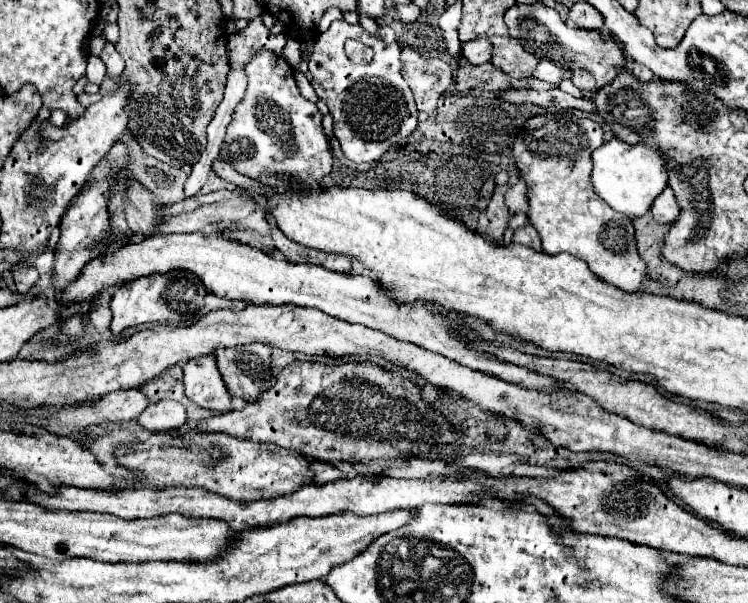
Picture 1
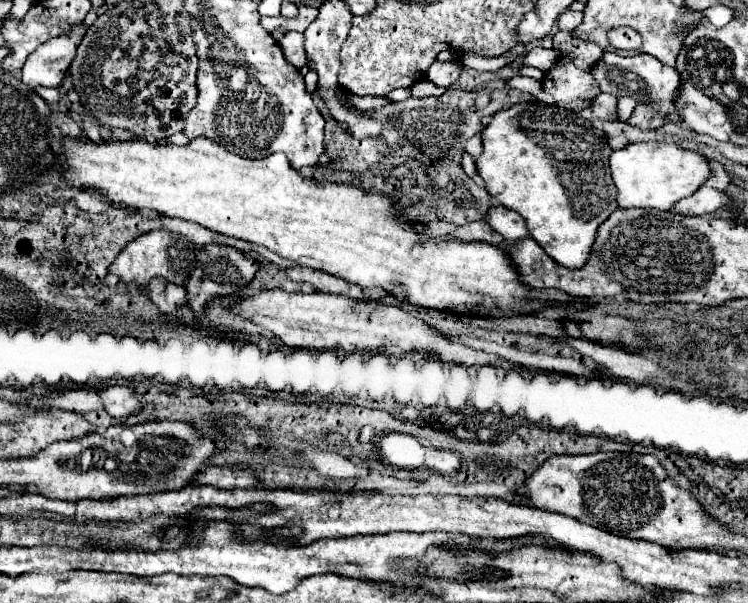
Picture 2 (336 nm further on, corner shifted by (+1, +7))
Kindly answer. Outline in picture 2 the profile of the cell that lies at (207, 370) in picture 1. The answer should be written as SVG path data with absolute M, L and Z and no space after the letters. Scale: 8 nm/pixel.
M164 279L150 281L148 295L164 315L176 315L178 309L186 305L186 289L180 285L166 283Z

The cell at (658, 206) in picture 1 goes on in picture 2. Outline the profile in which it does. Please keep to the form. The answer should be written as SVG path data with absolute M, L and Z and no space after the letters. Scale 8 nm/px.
M702 185L692 197L686 197L684 201L678 201L676 205L672 205L672 211L680 215L710 215L726 205L730 205L730 199L726 193L712 189L708 185Z

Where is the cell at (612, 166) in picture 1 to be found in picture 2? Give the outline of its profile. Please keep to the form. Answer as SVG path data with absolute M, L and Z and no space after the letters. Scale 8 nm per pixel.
M628 143L610 155L610 173L618 189L618 205L624 209L660 209L670 211L672 205L692 195L708 177L710 167L700 151L690 151L674 143Z

